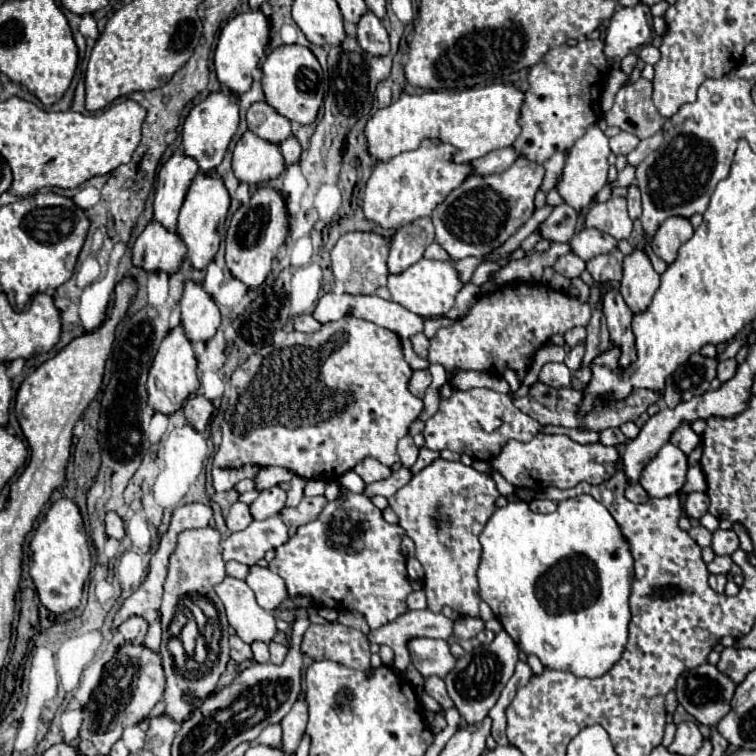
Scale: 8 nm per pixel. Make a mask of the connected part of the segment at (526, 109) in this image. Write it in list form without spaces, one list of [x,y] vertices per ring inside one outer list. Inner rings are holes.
[[[583,40],[575,46],[561,44],[529,68],[529,90],[525,92],[519,118],[521,134],[513,142],[519,156],[545,164],[555,152],[569,152],[569,146],[573,146],[573,142],[599,120],[603,114],[599,98],[611,74],[611,66],[603,50],[603,40]]]

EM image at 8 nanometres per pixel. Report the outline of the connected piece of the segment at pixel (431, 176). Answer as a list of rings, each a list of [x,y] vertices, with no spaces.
[[[423,140],[423,144],[417,150],[403,152],[389,162],[377,162],[365,186],[365,198],[363,198],[365,218],[381,226],[383,230],[397,230],[403,224],[409,224],[417,218],[431,216],[433,208],[441,204],[451,190],[461,186],[471,172],[469,164],[451,162],[453,154],[455,148],[449,144]]]

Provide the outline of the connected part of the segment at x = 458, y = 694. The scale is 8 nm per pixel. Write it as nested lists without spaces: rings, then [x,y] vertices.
[[[505,630],[497,632],[491,644],[481,644],[475,650],[465,652],[457,660],[457,666],[445,676],[445,684],[447,684],[449,698],[455,702],[461,718],[467,724],[477,724],[487,716],[487,712],[497,702],[501,690],[513,676],[517,662],[519,662],[517,644],[513,642],[513,638],[509,638],[509,634],[505,634]]]

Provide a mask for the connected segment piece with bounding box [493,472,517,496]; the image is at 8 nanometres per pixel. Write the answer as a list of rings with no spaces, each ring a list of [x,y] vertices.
[[[493,472],[493,478],[495,478],[495,484],[497,484],[497,490],[499,490],[499,494],[501,496],[509,496],[509,494],[513,494],[517,488],[513,486],[513,484],[509,484],[501,474],[497,474],[497,472]]]

